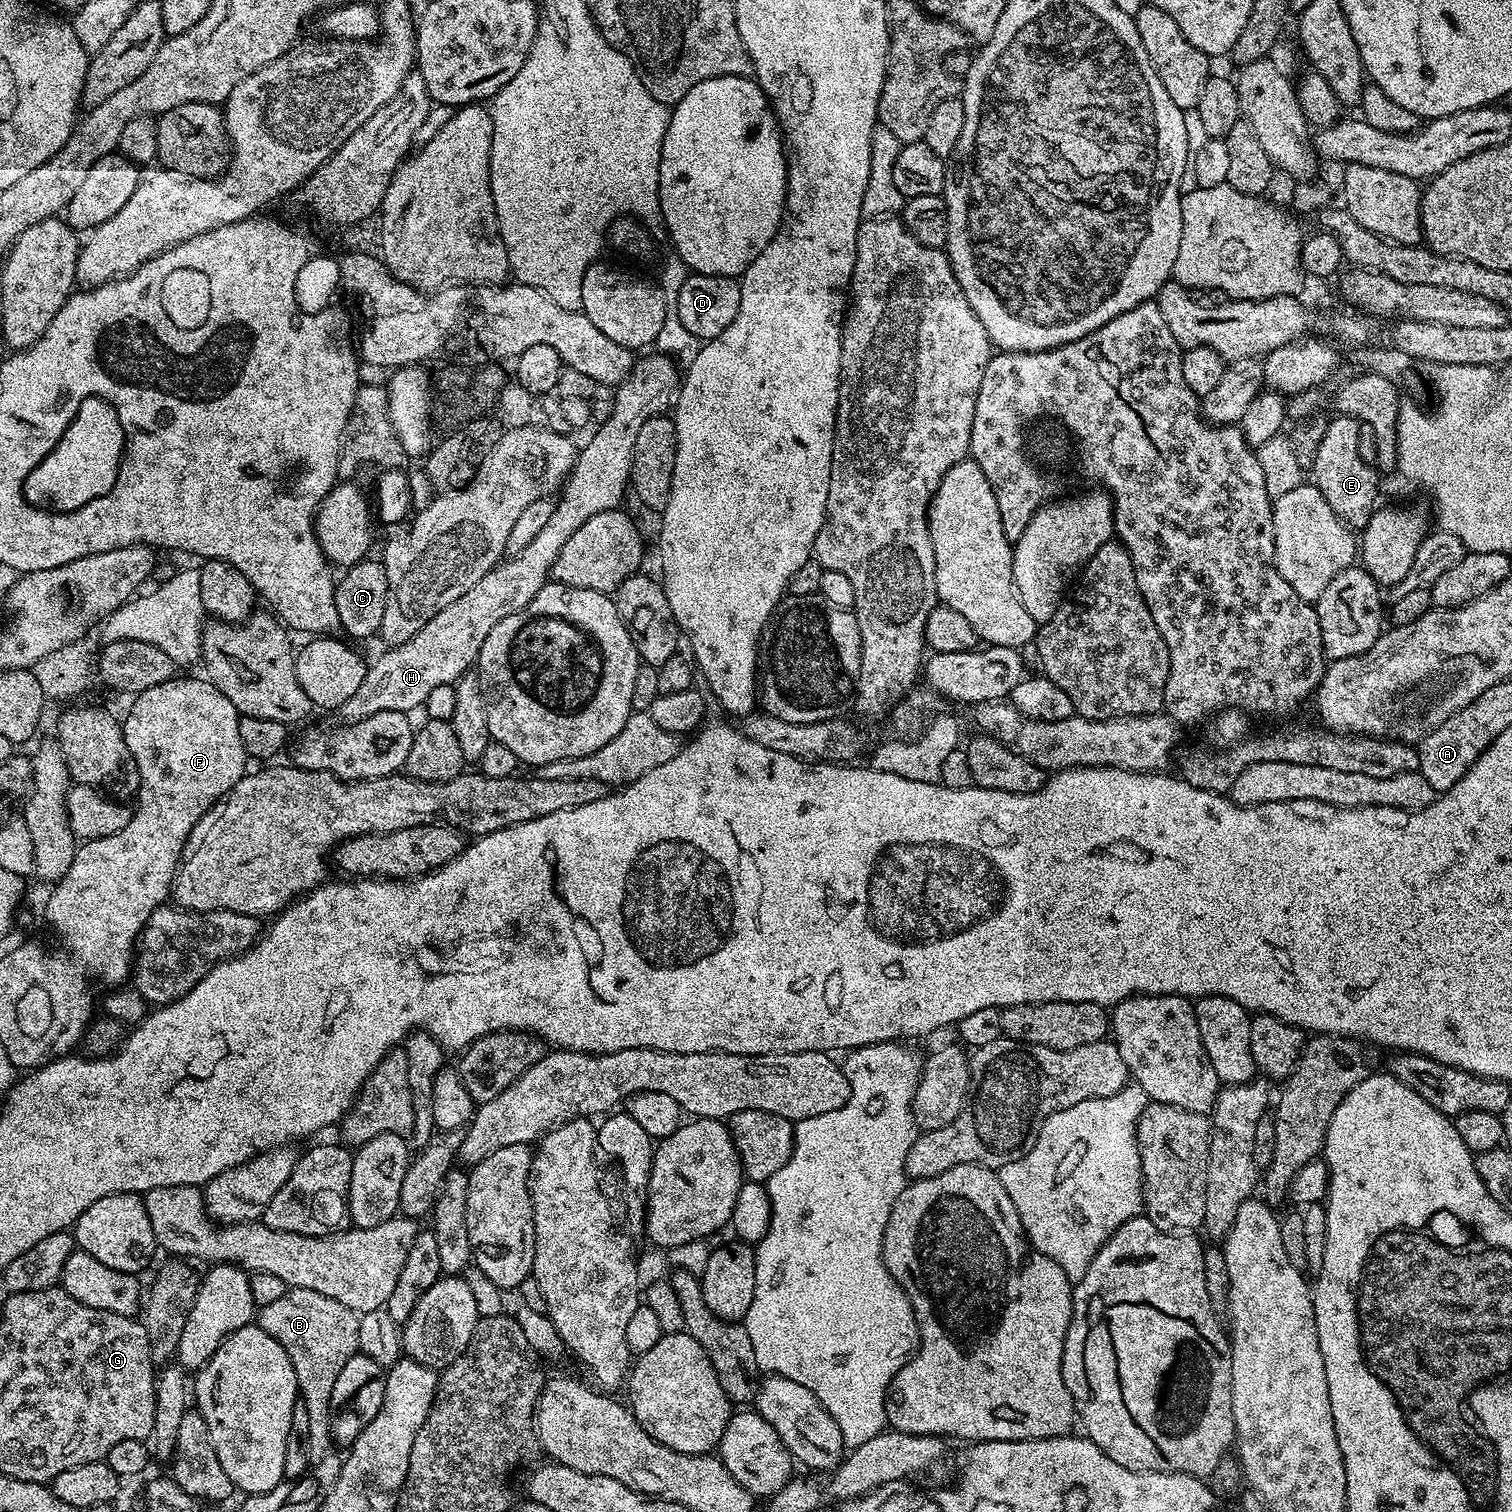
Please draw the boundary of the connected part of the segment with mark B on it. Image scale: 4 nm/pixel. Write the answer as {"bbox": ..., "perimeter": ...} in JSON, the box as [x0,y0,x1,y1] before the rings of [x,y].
{"bbox":[258,1288,359,1466],"perimeter":[[[289,1288],[282,1298],[258,1312],[258,1327],[279,1342],[294,1366],[298,1396],[310,1418],[308,1453],[312,1466],[320,1464],[334,1448],[331,1422],[334,1381],[342,1366],[346,1366],[358,1351],[359,1321],[358,1313],[342,1306],[342,1302],[326,1298],[326,1294],[318,1294],[318,1290],[305,1288]]]}

